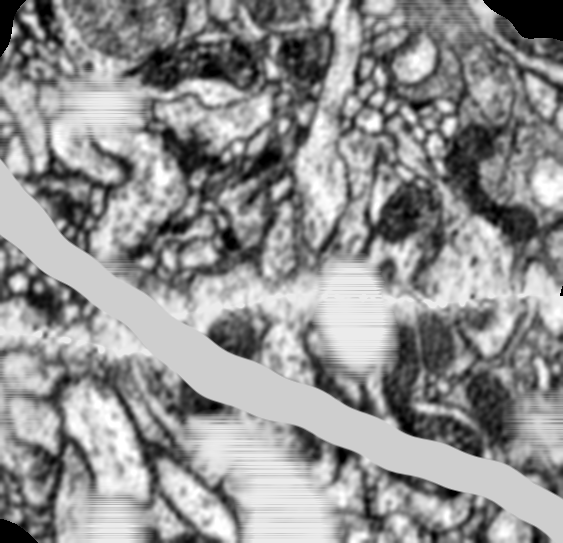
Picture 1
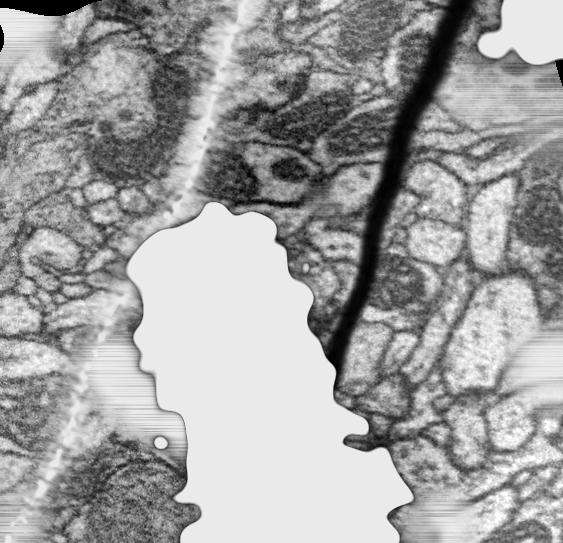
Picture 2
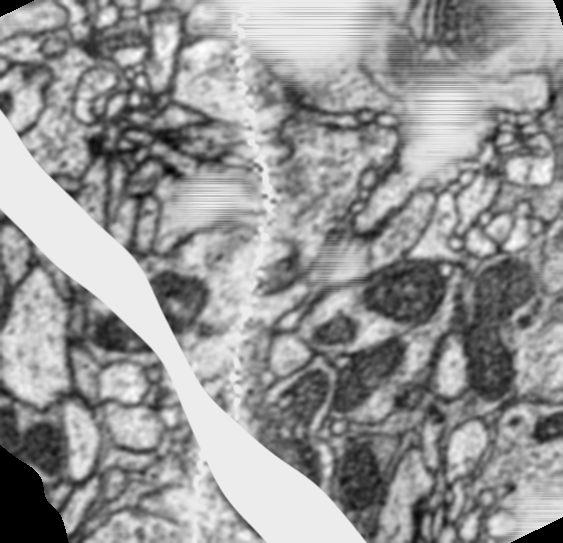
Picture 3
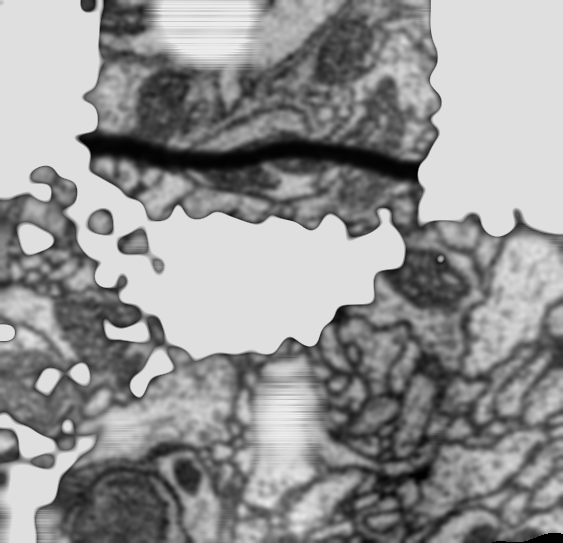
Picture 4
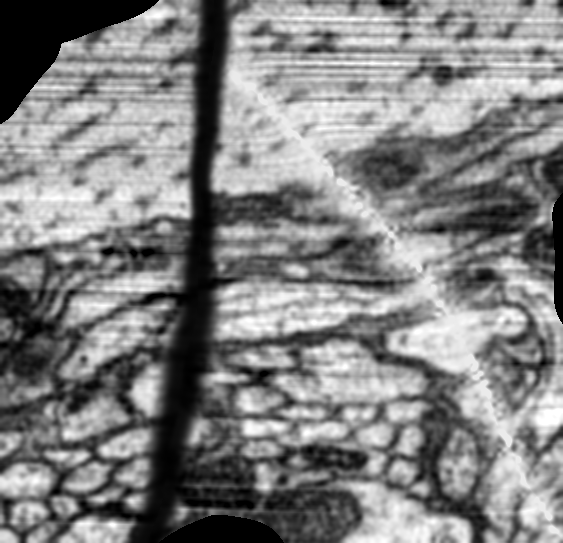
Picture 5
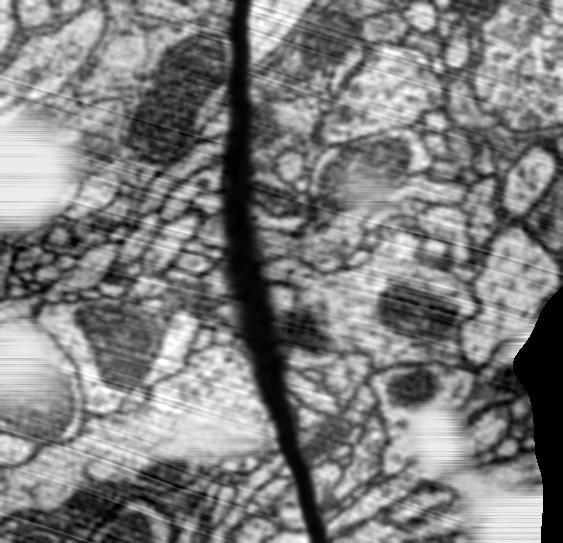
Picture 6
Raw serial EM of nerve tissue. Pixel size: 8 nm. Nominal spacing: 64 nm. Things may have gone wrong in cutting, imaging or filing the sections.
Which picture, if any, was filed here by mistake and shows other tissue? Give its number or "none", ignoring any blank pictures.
5

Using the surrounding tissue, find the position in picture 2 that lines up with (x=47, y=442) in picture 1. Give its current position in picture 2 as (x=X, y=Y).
(x=520, y=405)

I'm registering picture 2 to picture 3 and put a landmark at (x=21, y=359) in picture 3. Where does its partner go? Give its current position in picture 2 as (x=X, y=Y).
(x=515, y=310)

